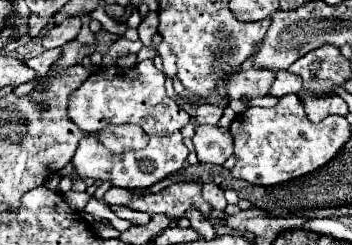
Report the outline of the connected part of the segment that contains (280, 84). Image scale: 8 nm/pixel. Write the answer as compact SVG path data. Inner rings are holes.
M276 72L276 80L268 92L268 96L286 96L286 94L298 94L302 88L302 78L296 76L296 74L290 74L290 72Z

